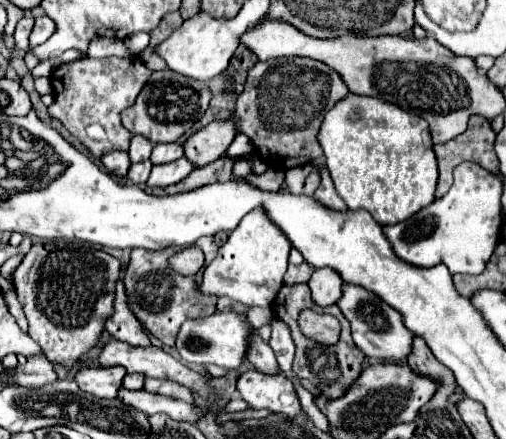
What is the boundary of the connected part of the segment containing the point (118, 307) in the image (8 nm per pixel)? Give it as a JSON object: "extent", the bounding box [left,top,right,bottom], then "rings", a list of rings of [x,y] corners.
{"extent":[105,281,151,347],"rings":[[[123,281],[115,283],[115,311],[107,319],[105,331],[111,337],[115,337],[119,341],[125,341],[133,347],[149,347],[151,345],[149,335],[145,333],[145,329],[139,325],[139,321],[135,317],[131,317],[131,311],[127,307]]]}

